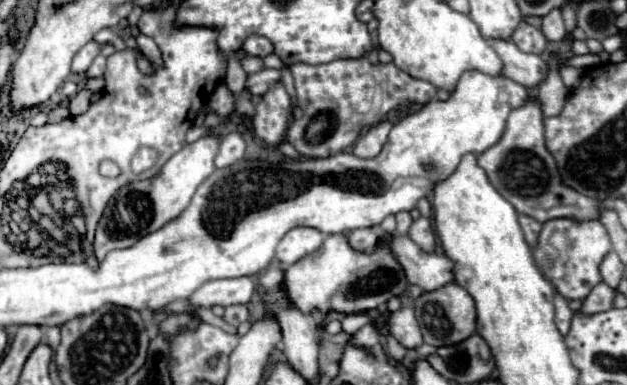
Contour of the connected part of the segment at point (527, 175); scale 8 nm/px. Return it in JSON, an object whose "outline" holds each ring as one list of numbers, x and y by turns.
{"outline":[[531,99,529,103,525,103,525,107,517,107,517,111,511,111,503,137,499,139,499,143,477,157,477,165,487,173,491,185,497,187,497,191,515,207,519,215,527,215,531,219,537,219,539,223,559,217,575,221,599,219,599,201,589,199,561,183,557,165,553,163,553,155,549,155,549,151,545,149,543,115,537,99]]}

